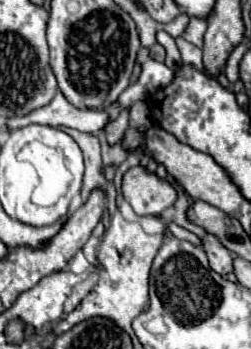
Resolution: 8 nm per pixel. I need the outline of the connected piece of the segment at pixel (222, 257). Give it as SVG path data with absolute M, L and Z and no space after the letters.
M205 235L203 245L205 245L205 253L209 257L209 265L213 267L213 271L217 271L217 275L221 277L227 277L233 271L231 253L213 235Z

